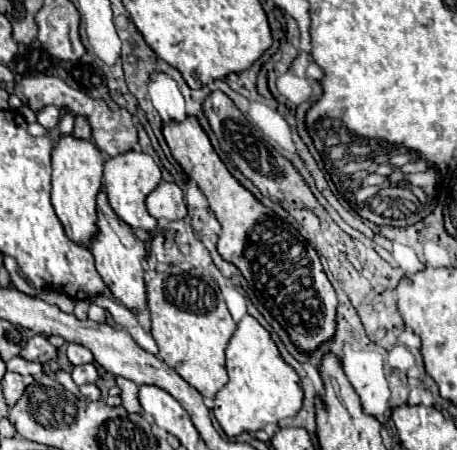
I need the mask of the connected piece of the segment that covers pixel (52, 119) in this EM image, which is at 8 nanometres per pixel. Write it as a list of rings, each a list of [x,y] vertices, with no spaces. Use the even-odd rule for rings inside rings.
[[[47,106],[36,113],[37,121],[47,130],[57,126],[60,120],[60,109],[56,106]]]

